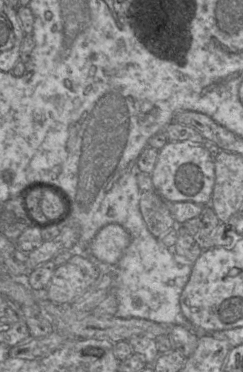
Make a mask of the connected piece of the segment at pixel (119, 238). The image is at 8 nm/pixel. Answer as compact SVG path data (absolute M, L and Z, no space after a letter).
M119 224L101 228L90 242L87 253L95 262L115 266L131 242L129 233Z

